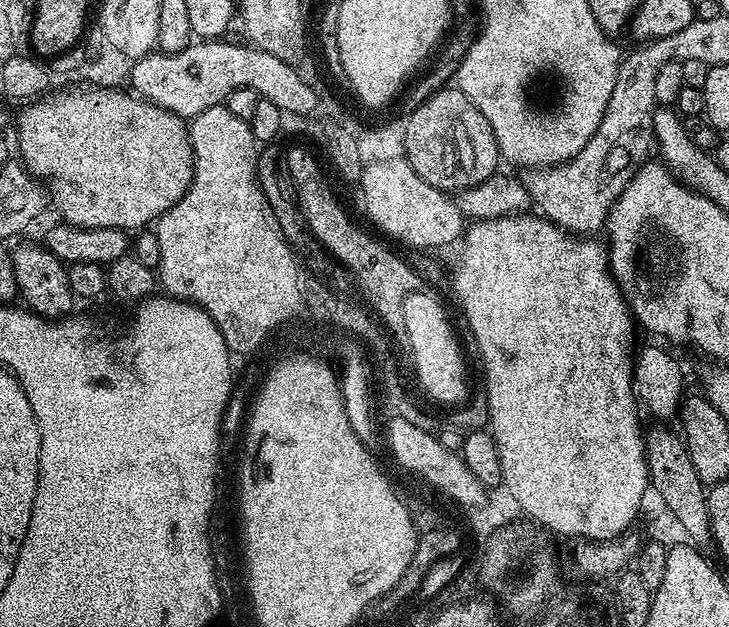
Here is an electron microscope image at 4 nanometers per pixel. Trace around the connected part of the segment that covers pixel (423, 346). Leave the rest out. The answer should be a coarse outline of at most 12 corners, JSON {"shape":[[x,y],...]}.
{"shape":[[417,290],[402,311],[429,401],[459,405],[468,380],[443,306]]}

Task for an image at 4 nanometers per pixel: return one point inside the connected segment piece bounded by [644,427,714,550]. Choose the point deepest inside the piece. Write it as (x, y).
(670, 471)

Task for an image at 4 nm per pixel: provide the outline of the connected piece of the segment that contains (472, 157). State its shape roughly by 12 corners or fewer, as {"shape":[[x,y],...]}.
{"shape":[[458,86],[405,119],[405,154],[443,192],[495,175],[490,122]]}

